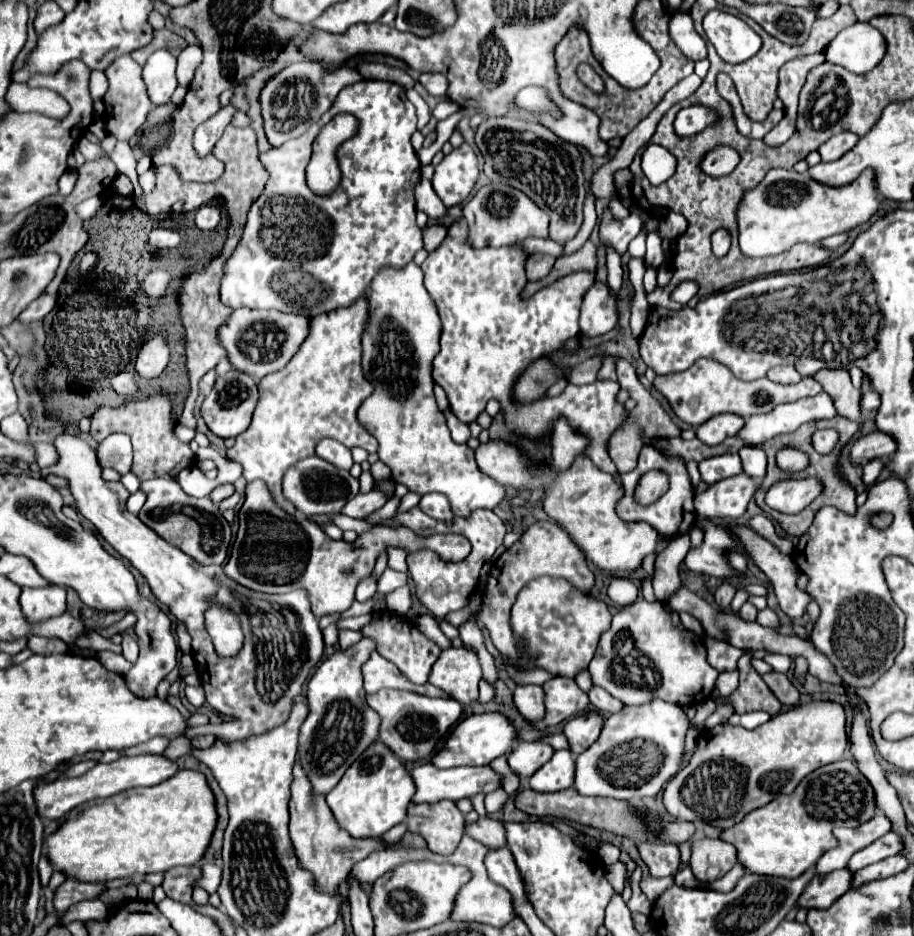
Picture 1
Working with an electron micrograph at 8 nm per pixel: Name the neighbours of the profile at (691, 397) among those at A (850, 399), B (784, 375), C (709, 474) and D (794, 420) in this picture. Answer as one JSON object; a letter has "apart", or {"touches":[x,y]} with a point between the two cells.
{"A":{"touches":[818,381]},"B":{"touches":[782,383]},"C":"apart","D":{"touches":[784,403]}}

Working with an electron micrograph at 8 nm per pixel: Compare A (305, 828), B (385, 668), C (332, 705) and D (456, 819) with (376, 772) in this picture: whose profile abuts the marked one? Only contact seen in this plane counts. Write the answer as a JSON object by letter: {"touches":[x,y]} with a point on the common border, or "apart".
{"A":{"touches":[341,827]},"B":"apart","C":{"touches":[352,764]},"D":{"touches":[406,811]}}

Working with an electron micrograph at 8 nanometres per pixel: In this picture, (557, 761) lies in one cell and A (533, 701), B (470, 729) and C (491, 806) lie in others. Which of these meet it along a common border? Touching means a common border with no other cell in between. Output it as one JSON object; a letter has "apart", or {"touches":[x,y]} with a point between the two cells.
{"A":"apart","B":"apart","C":"apart"}

